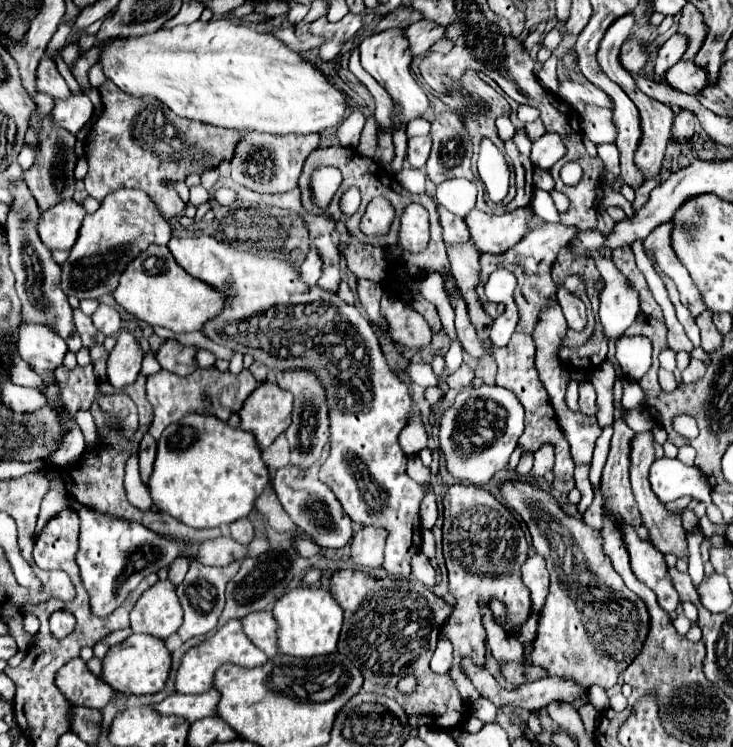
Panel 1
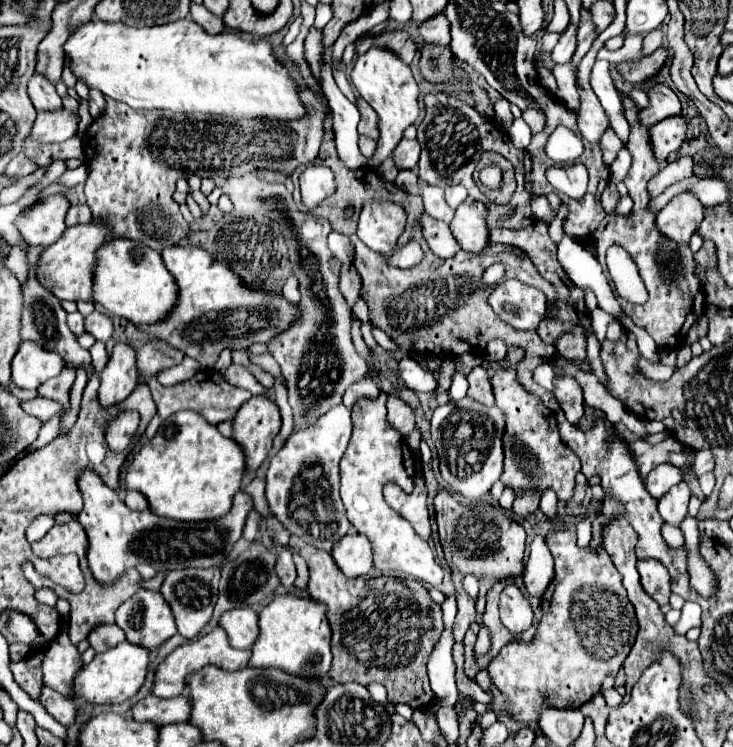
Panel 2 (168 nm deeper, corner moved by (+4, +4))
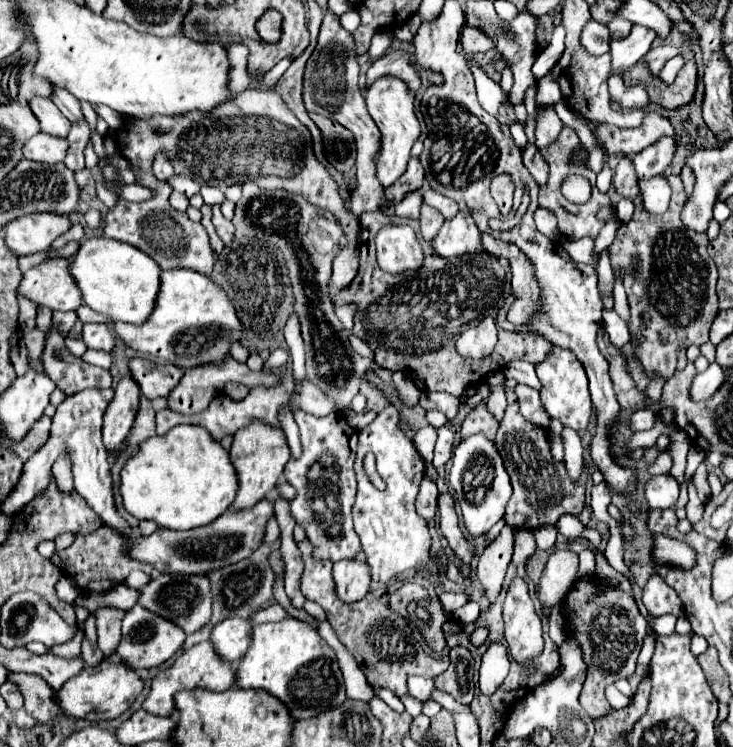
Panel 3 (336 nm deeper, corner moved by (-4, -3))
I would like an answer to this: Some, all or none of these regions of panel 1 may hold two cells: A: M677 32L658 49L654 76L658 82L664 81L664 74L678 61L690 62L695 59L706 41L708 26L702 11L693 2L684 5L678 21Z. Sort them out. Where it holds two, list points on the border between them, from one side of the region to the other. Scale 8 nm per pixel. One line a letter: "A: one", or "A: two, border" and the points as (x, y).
A: two, border (677, 33), (680, 33), (688, 41), (682, 56), (683, 59)

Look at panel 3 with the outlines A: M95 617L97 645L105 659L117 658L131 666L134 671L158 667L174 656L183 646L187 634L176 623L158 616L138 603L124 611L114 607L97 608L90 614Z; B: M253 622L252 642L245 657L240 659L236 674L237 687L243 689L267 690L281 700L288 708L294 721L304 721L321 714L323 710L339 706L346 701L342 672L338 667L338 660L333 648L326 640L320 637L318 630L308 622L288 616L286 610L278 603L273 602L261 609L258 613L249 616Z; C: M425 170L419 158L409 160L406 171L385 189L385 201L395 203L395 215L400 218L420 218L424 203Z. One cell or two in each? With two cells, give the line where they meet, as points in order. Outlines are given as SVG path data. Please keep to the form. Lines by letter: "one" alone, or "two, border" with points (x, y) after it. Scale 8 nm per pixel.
A: two, border (125, 611), (120, 624), (120, 641), (115, 649), (115, 655)
B: two, border (288, 616), (271, 621), (255, 625)
C: two, border (422, 188), (408, 191), (395, 203)

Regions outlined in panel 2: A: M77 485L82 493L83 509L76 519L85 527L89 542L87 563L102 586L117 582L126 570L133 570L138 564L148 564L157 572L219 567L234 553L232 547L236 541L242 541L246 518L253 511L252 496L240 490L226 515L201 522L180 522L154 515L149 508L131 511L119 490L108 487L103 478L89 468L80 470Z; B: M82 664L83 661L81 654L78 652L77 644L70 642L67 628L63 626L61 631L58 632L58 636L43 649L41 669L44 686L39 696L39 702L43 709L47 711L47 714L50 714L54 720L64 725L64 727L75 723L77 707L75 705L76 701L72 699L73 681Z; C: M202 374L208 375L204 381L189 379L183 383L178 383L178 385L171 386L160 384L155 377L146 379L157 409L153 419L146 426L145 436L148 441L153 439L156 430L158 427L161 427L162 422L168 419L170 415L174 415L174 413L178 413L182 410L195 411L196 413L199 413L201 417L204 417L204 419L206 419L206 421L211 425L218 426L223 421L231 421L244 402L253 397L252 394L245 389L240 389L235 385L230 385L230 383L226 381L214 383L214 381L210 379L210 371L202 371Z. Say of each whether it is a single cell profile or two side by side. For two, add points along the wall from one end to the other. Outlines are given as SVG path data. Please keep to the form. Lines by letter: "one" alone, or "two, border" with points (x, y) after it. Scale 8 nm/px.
A: one
B: two, border (44, 686), (49, 686), (53, 690), (71, 698)
C: one

